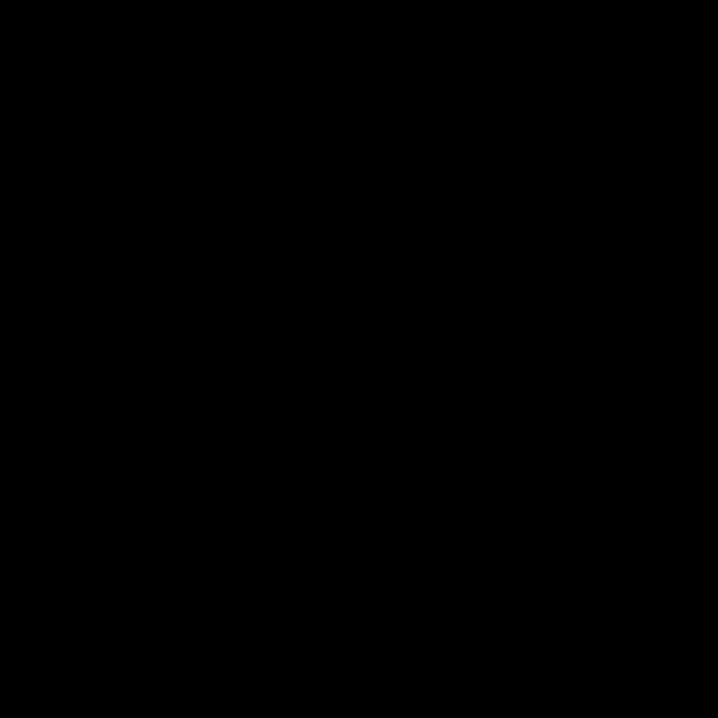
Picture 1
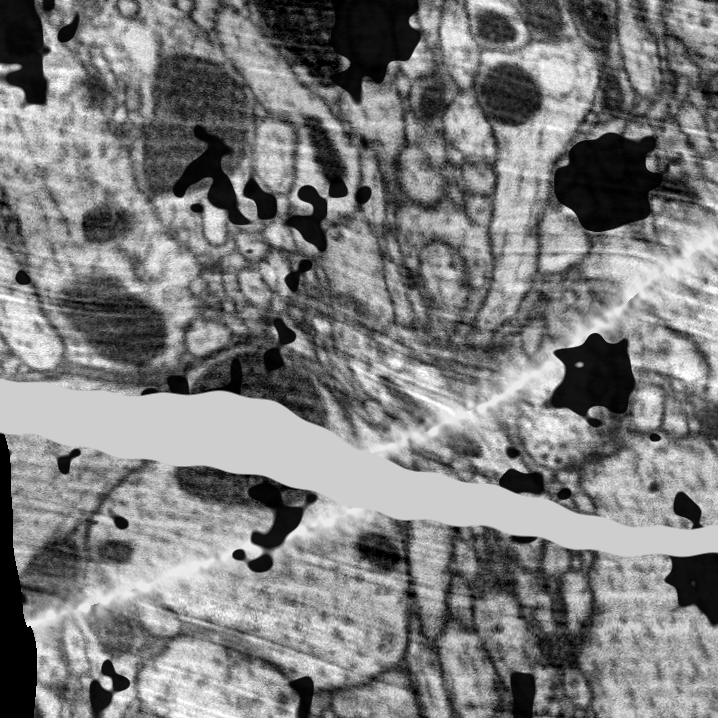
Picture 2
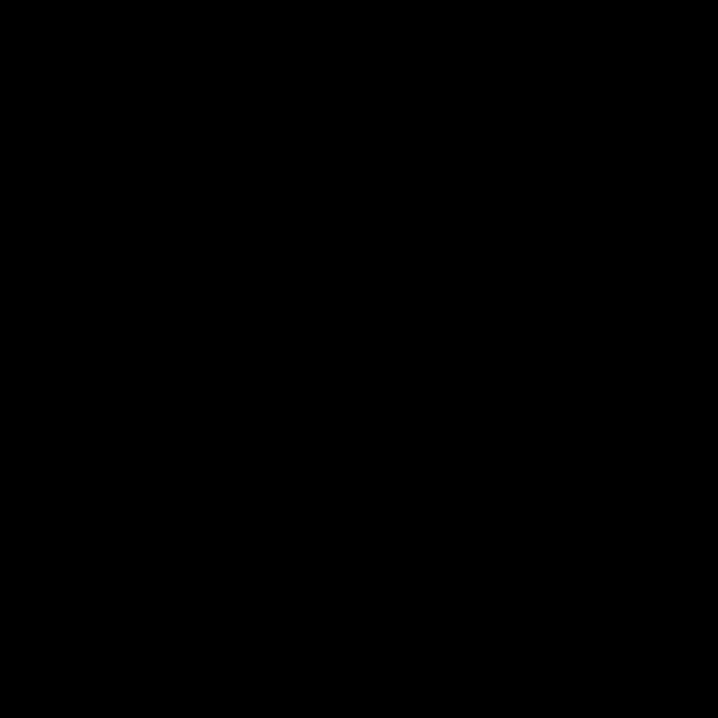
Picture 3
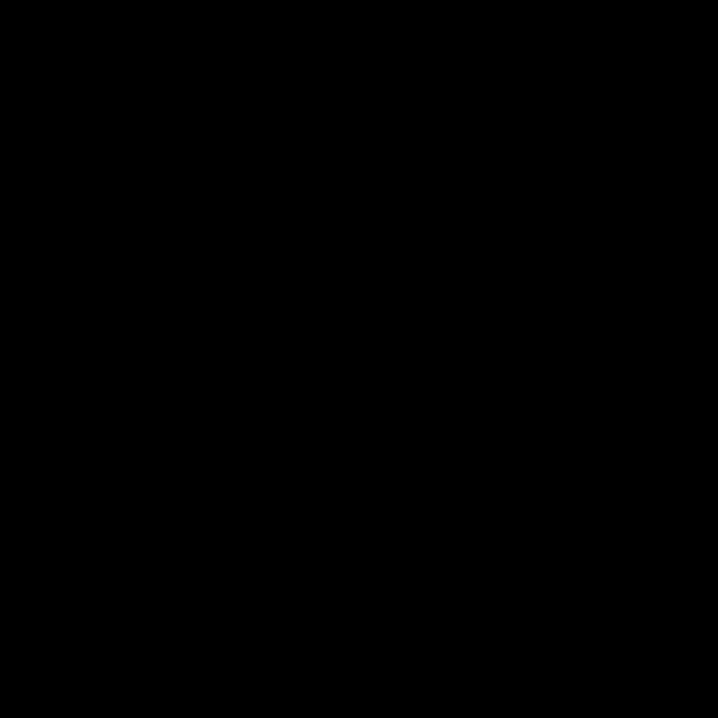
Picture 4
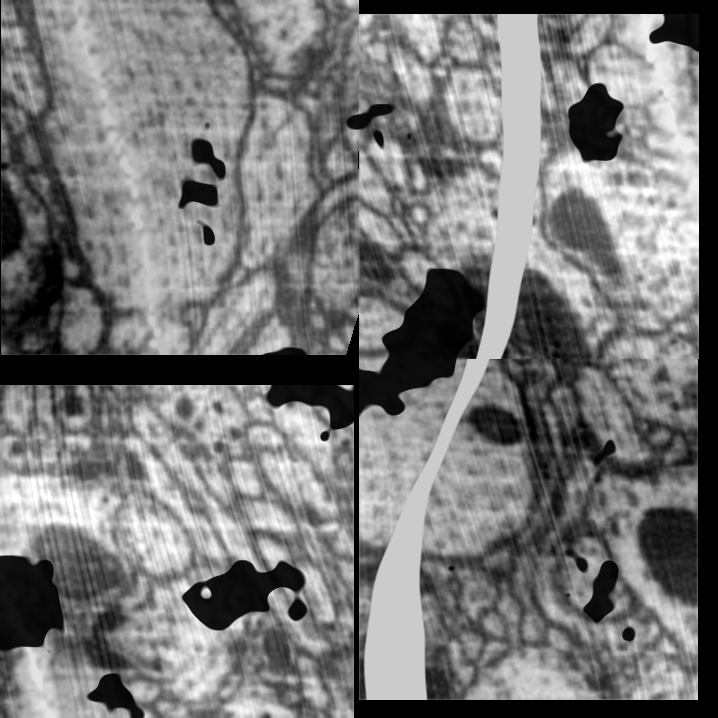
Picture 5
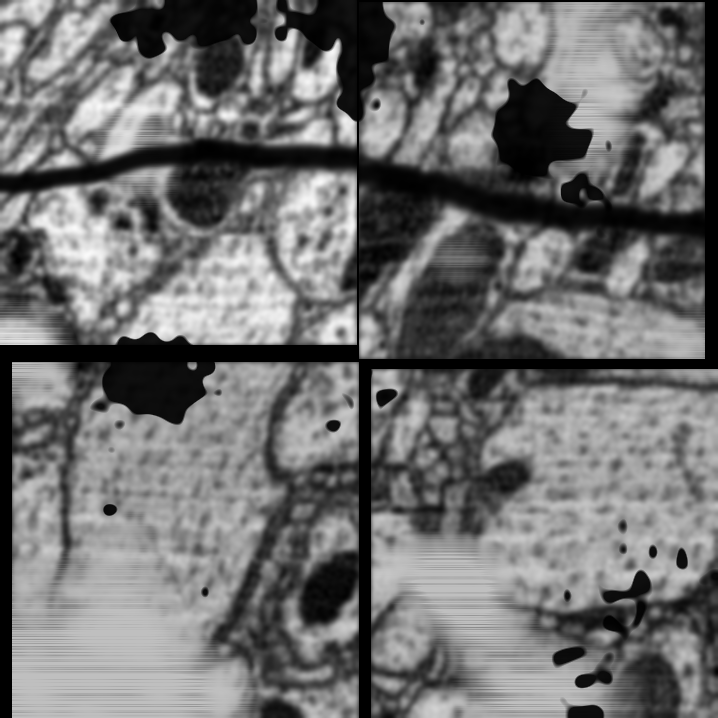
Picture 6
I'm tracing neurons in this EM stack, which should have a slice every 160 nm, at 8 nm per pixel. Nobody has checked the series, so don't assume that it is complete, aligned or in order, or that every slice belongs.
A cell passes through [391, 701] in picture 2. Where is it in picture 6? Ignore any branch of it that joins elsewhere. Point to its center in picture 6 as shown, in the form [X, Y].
[406, 636]

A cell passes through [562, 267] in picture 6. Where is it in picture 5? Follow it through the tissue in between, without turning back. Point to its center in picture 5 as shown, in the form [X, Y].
[418, 268]

